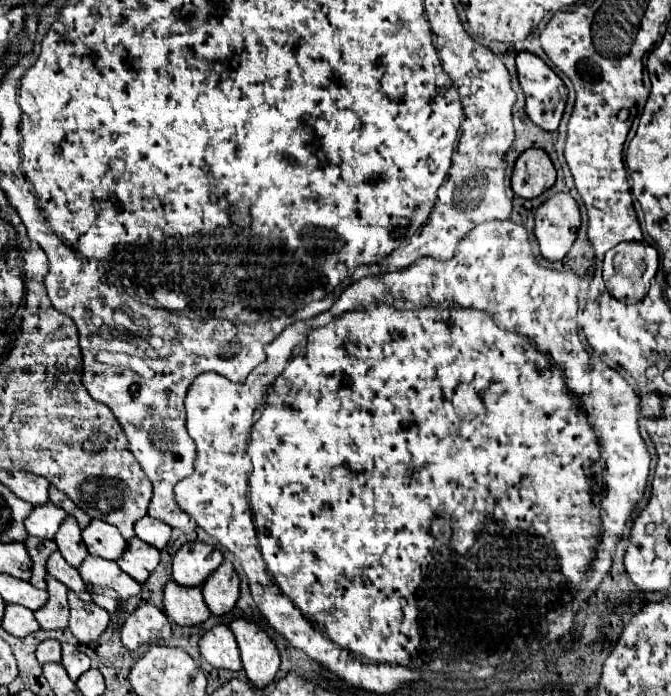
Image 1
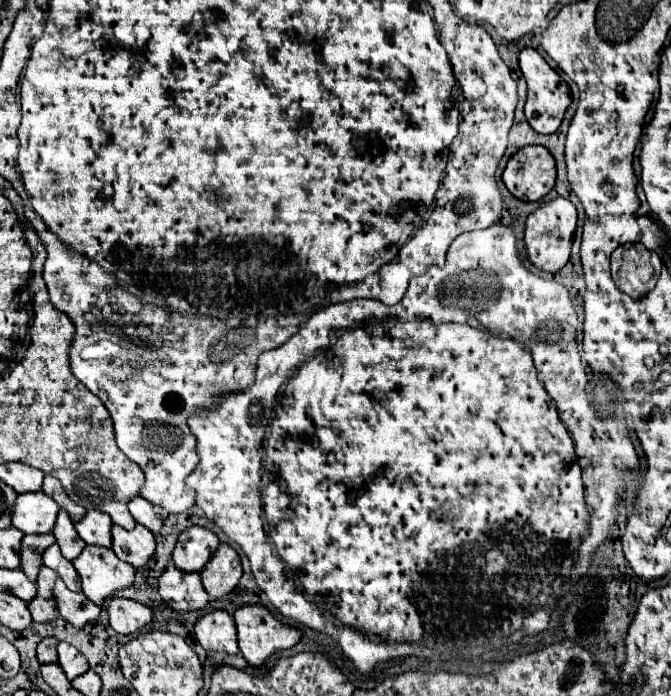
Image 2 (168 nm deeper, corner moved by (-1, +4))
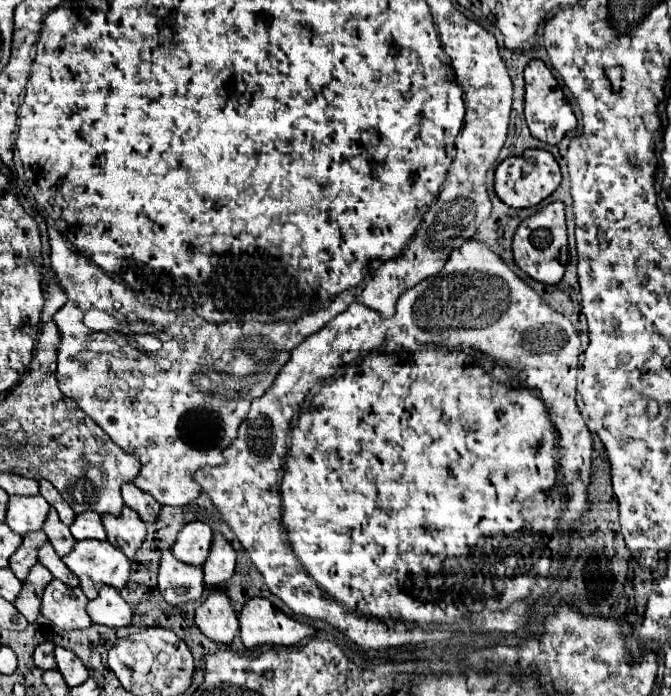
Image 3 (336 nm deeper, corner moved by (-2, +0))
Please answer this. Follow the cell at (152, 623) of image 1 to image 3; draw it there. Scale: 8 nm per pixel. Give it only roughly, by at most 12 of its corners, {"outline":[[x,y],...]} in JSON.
{"outline":[[103,586],[87,612],[95,624],[125,628],[133,608]]}

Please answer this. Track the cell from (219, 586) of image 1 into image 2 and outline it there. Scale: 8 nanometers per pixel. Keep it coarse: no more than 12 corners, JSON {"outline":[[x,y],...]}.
{"outline":[[220,544],[200,570],[212,598],[228,596],[242,576],[240,556]]}

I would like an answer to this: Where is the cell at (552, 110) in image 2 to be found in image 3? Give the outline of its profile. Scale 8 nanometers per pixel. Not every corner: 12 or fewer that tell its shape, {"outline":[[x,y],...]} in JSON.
{"outline":[[543,60],[525,66],[525,120],[557,144],[577,126],[571,104]]}

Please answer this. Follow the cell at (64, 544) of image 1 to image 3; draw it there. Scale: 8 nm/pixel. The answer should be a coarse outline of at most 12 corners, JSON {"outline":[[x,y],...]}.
{"outline":[[55,508],[43,532],[59,556],[71,552],[77,540],[59,520]]}

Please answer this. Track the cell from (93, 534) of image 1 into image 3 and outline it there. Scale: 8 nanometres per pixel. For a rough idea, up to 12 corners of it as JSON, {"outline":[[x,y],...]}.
{"outline":[[83,512],[71,524],[75,540],[107,540],[101,516]]}

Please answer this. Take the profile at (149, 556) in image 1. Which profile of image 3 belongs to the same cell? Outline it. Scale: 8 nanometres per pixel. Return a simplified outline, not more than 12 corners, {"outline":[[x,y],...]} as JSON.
{"outline":[[131,508],[121,516],[105,514],[111,542],[133,560],[147,536]]}

